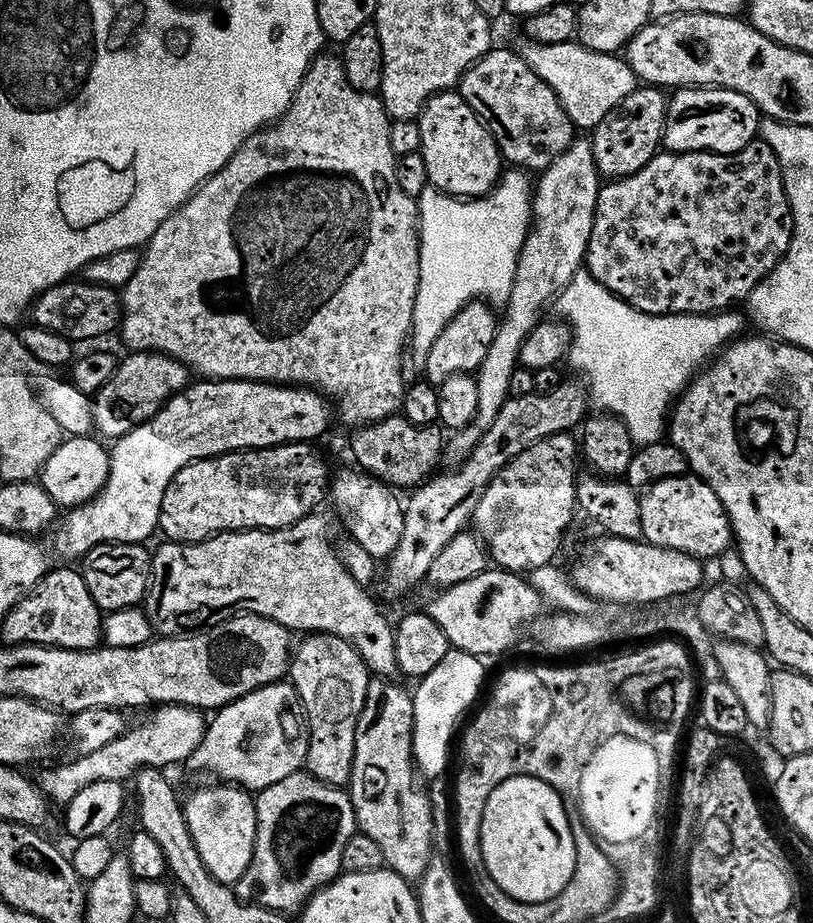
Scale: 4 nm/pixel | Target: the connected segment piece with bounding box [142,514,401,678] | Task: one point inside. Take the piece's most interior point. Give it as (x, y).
(294, 576)

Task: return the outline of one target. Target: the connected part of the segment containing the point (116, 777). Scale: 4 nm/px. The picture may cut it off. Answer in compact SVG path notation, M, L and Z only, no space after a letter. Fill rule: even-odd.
M161 704L147 713L144 724L129 727L114 742L87 754L77 755L77 760L48 768L38 776L40 789L55 805L67 806L74 798L96 782L116 782L124 784L131 781L141 768L171 769L171 764L187 765L198 746L202 746L204 735L208 733L209 721L199 708L187 708L182 704Z

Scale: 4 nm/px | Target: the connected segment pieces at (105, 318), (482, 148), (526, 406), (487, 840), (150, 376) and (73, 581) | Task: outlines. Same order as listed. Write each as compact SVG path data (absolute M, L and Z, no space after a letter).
M65 282L46 290L31 309L37 325L67 337L72 342L78 340L96 340L99 336L108 336L122 324L122 300L111 287L89 282Z
M449 90L431 96L424 111L418 117L421 130L421 146L419 159L424 159L424 172L428 175L427 183L444 192L448 196L455 196L465 200L475 200L488 195L500 182L500 177L506 168L506 161L500 154L500 148L492 136L492 131L474 114L474 110L464 101L459 91Z
M580 382L560 384L545 396L513 395L507 400L496 421L483 433L484 437L477 442L476 449L469 454L468 461L461 468L433 475L409 495L412 497L406 500L402 539L398 549L387 561L388 570L385 574L383 571L381 580L377 583L377 597L383 603L392 602L404 597L421 581L424 582L434 559L456 535L465 531L467 524L464 523L467 520L469 523L475 517L478 502L492 479L515 456L521 456L539 440L579 429L589 412L590 397L585 385Z
M515 776L502 782L490 794L482 818L482 858L490 878L502 886L502 890L518 902L550 902L570 886L576 869L576 852L560 850L558 840L548 852L548 860L540 864L538 848L534 840L540 836L554 836L554 828L548 824L548 816L568 814L565 799L548 785L547 779L539 780L533 776Z
M138 352L129 357L129 360L119 361L116 372L94 396L92 409L95 431L101 432L99 435L108 442L119 440L121 436L158 415L176 393L184 391L190 384L189 369L171 356L158 352Z
M60 566L21 599L3 620L4 636L9 645L41 644L47 648L90 650L102 644L104 622L102 612L95 605L81 573L72 566Z

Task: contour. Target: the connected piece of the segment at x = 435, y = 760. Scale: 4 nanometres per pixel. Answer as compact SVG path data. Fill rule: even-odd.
M449 650L446 658L430 670L430 674L419 681L414 688L412 701L414 702L414 732L412 734L412 756L416 759L416 766L421 777L440 776L448 768L448 751L452 748L452 735L461 727L460 719L469 715L468 707L481 699L480 691L484 688L484 664L479 656L471 656L469 652Z

